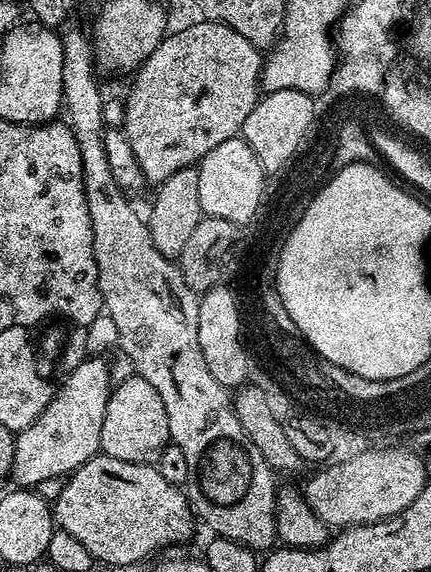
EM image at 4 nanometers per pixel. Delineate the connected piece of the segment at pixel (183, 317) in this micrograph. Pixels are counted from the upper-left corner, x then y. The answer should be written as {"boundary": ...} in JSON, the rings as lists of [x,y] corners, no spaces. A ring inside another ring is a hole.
{"boundary":[[[73,21],[67,22],[61,28],[62,48],[64,49],[64,81],[62,82],[62,102],[64,104],[64,119],[68,124],[70,131],[76,137],[76,145],[80,145],[80,155],[82,157],[82,176],[84,177],[84,193],[88,201],[88,217],[92,221],[92,237],[94,238],[94,260],[98,266],[98,287],[102,291],[102,302],[104,304],[105,314],[109,315],[116,325],[116,333],[118,334],[117,346],[122,347],[122,351],[127,355],[128,363],[132,368],[133,374],[144,377],[144,381],[148,381],[148,385],[152,385],[152,389],[156,389],[156,393],[160,393],[160,401],[164,401],[164,413],[168,413],[168,429],[173,443],[180,445],[180,449],[184,452],[184,457],[188,460],[188,477],[184,484],[184,490],[189,498],[190,506],[196,512],[197,518],[202,519],[208,526],[214,530],[215,536],[223,539],[232,539],[237,543],[244,544],[255,553],[266,553],[275,546],[278,526],[276,525],[276,486],[274,487],[274,478],[276,472],[270,466],[269,458],[260,453],[260,449],[256,449],[256,445],[252,441],[252,437],[248,437],[248,433],[244,433],[244,425],[240,425],[238,414],[234,411],[234,401],[231,392],[224,385],[220,385],[220,381],[216,381],[216,377],[212,377],[212,372],[208,370],[208,361],[204,361],[204,353],[200,353],[200,333],[198,332],[198,300],[199,292],[193,291],[186,283],[186,278],[182,272],[181,266],[171,256],[164,254],[163,251],[158,251],[152,239],[149,222],[145,218],[138,216],[138,211],[129,203],[127,192],[122,190],[122,186],[116,181],[116,177],[112,175],[112,165],[108,165],[108,157],[104,153],[104,137],[108,130],[104,121],[104,94],[98,88],[99,72],[96,70],[94,61],[94,45],[89,34],[86,35],[77,27]]]}

